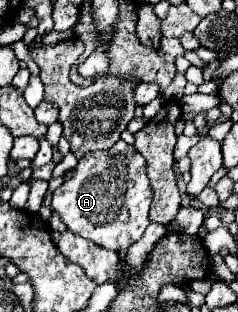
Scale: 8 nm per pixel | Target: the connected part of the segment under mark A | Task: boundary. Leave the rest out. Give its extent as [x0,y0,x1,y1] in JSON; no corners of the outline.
[56,141,152,251]

